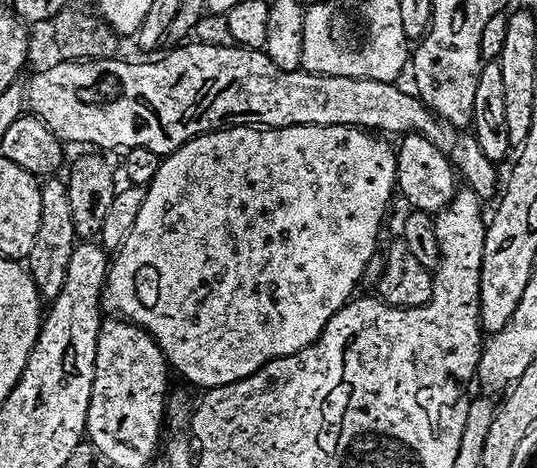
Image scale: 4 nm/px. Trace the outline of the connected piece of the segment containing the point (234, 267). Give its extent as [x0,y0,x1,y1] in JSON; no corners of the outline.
[103,125,397,389]

